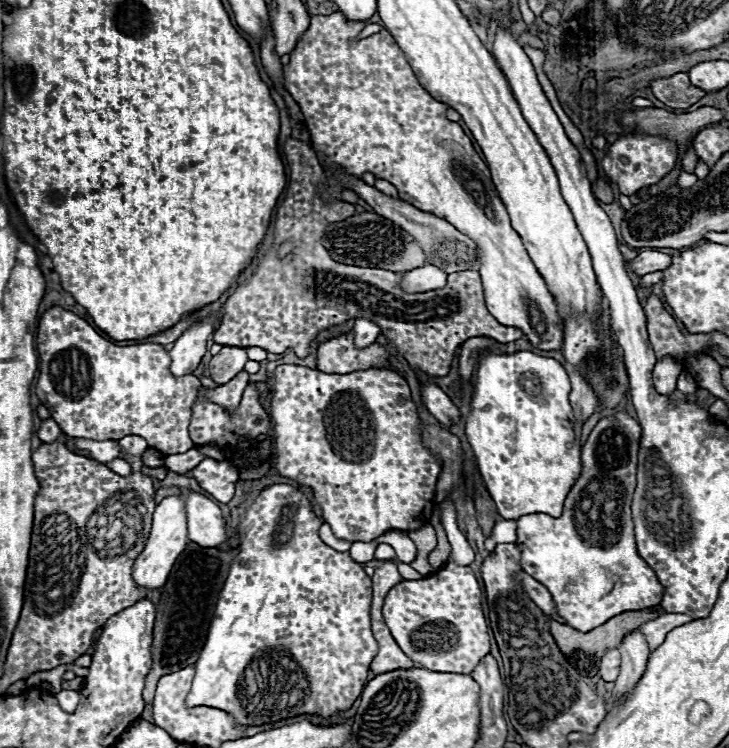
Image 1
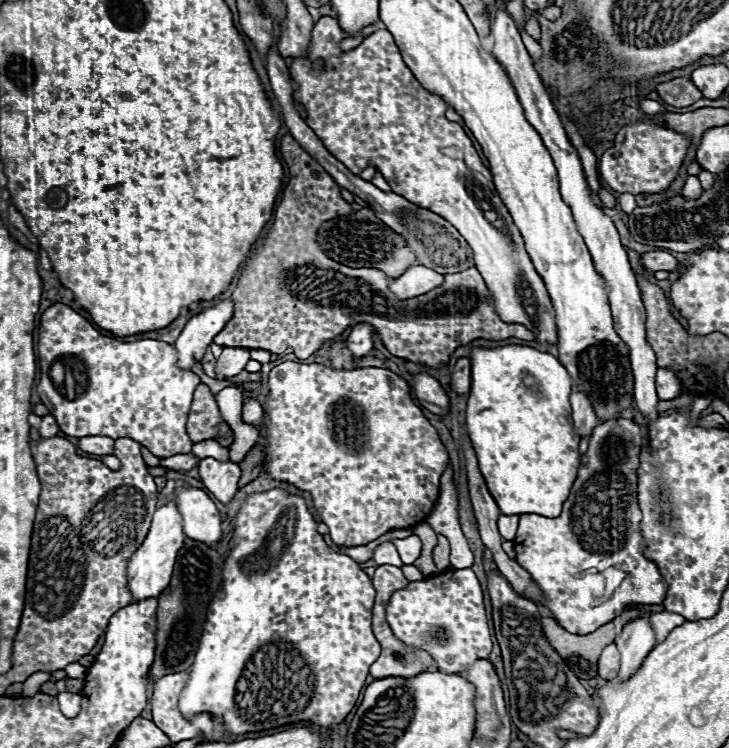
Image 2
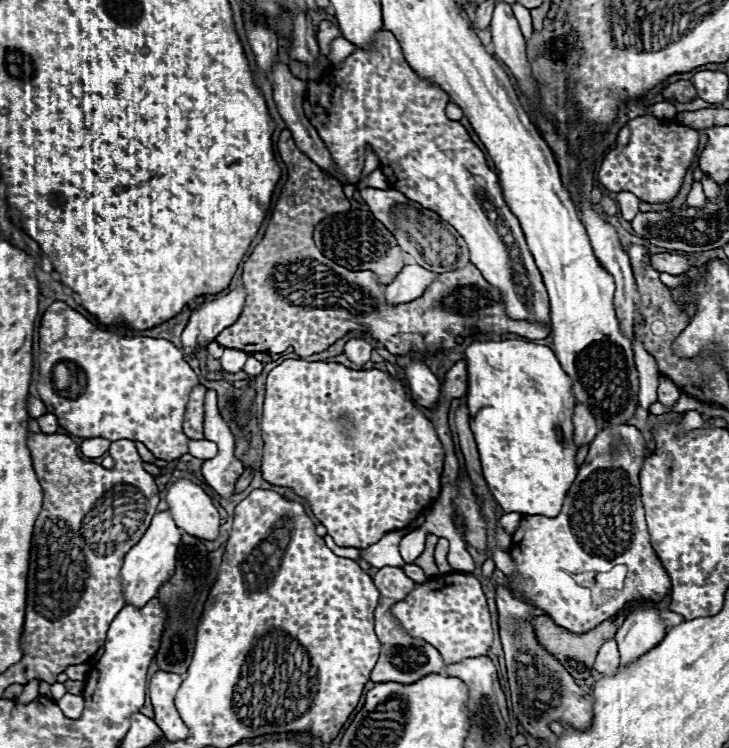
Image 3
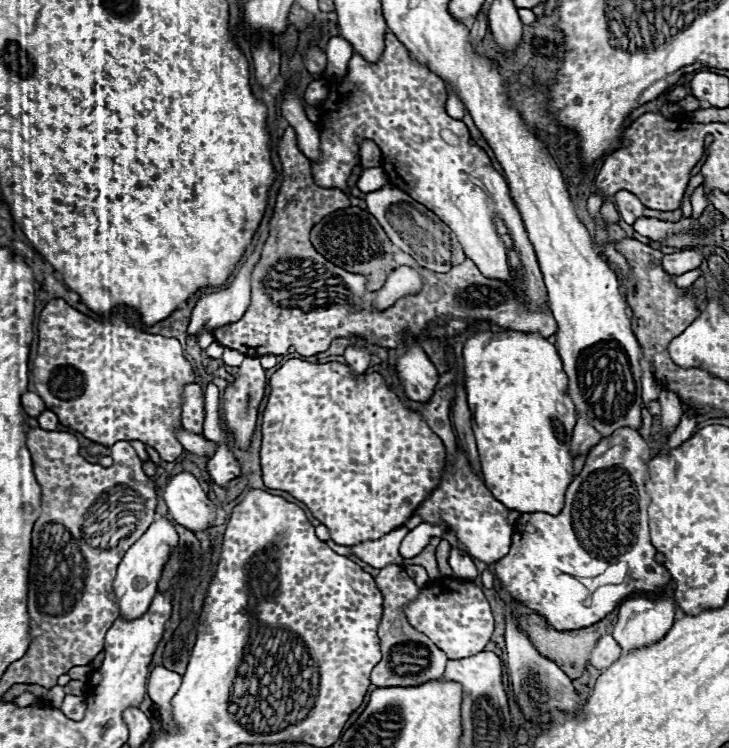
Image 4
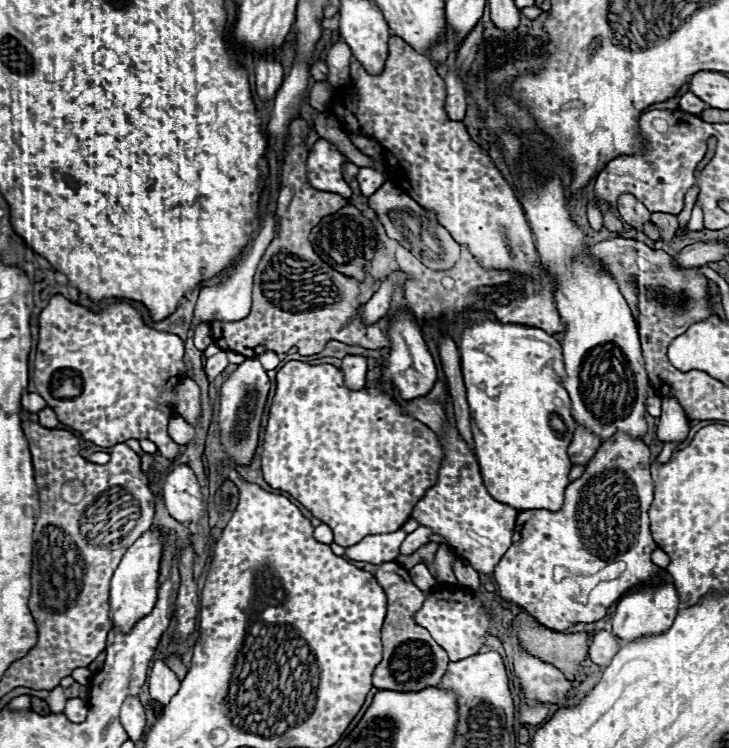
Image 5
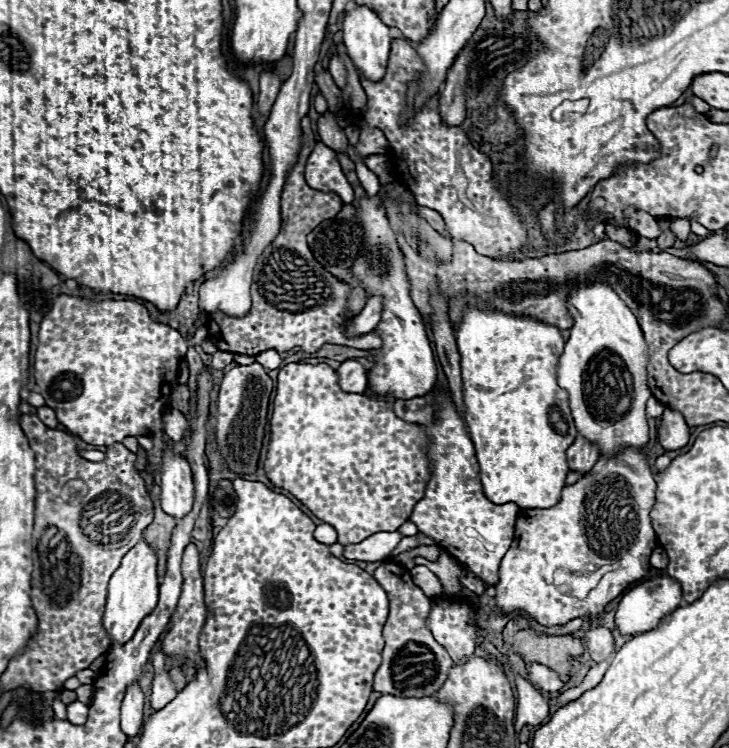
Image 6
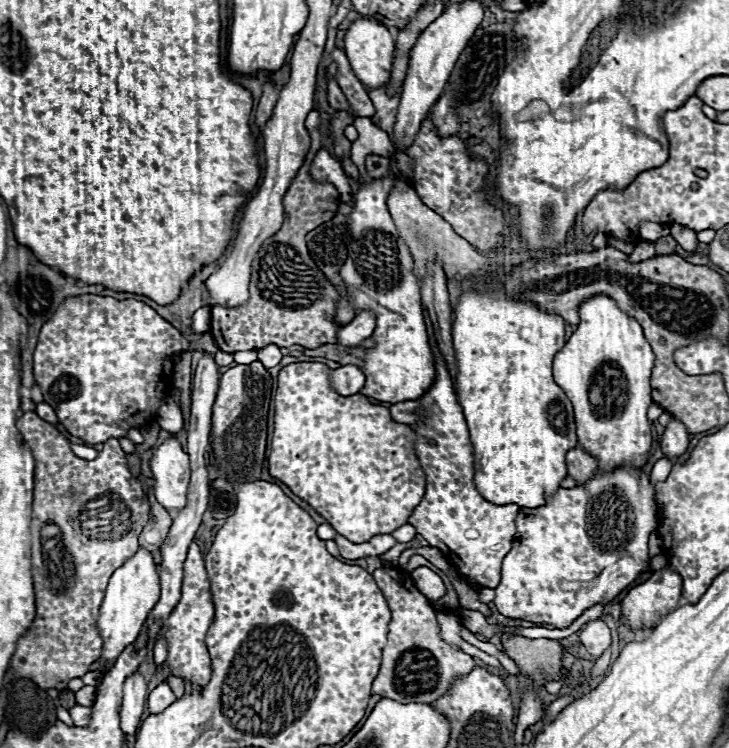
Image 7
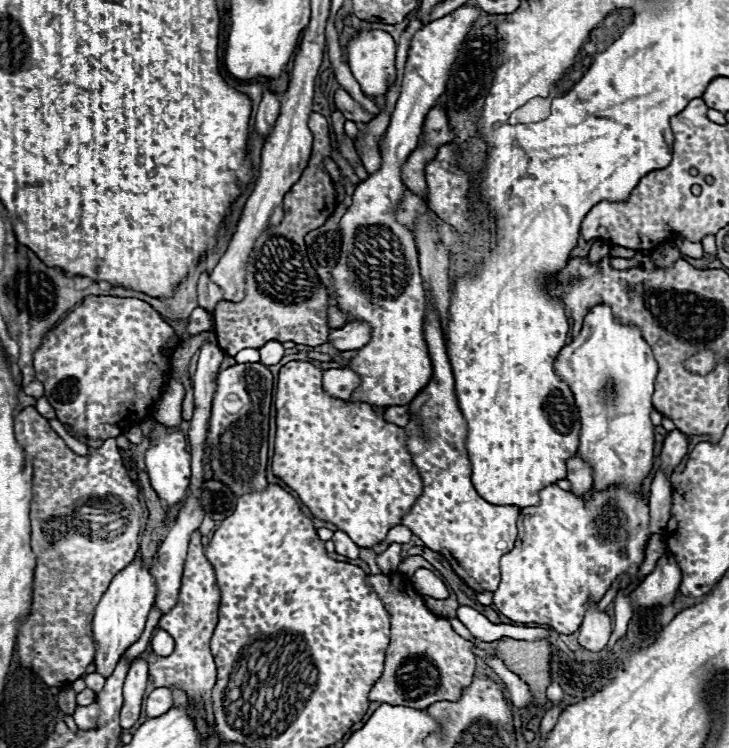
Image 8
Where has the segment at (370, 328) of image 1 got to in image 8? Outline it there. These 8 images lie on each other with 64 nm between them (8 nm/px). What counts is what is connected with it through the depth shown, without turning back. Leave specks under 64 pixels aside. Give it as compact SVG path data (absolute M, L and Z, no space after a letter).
M334 368L324 374L324 390L340 400L348 400L350 394L360 386L360 376L350 368Z

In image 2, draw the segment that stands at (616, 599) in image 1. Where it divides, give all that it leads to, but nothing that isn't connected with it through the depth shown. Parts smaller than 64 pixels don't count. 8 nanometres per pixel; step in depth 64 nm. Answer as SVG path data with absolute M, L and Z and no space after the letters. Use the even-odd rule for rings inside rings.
M618 418L598 424L590 436L578 478L568 500L564 502L562 514L558 518L546 518L540 514L520 516L518 534L514 538L516 560L530 572L532 580L544 588L544 594L548 596L546 608L556 616L560 626L568 628L568 632L594 632L600 624L606 624L624 612L624 608L660 604L666 596L668 586L656 564L642 556L642 516L636 502L636 470L640 464L640 450L642 430L632 420ZM622 420L626 422L626 428L622 426ZM590 568L620 568L626 572L626 578L622 586L614 590L612 598L598 606L586 608L586 604L580 606L578 600L564 600L564 584L556 584L556 578L564 578L564 574L574 576Z

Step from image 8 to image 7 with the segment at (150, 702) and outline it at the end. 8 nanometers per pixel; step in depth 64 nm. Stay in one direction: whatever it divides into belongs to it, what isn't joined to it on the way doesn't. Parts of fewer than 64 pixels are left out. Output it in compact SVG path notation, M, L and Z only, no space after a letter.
M160 682L150 694L148 694L148 702L172 702L176 700L176 696L172 694L168 682Z

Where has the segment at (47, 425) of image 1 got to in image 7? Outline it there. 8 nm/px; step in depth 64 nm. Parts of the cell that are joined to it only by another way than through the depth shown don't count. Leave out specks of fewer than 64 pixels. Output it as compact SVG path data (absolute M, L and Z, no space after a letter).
M44 402L36 406L36 414L38 414L38 416L44 420L44 422L48 422L48 424L54 424L54 426L58 424L54 408L50 408L50 406L48 406L48 404L44 404Z

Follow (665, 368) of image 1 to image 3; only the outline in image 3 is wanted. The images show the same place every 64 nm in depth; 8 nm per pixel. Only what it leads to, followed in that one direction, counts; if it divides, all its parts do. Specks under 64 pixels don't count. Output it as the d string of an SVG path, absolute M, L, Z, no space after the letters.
M660 376L660 384L658 384L658 400L662 402L662 404L666 404L666 406L672 406L678 398L680 398L680 390L678 390L678 386L670 380L670 378L666 378L666 376Z

